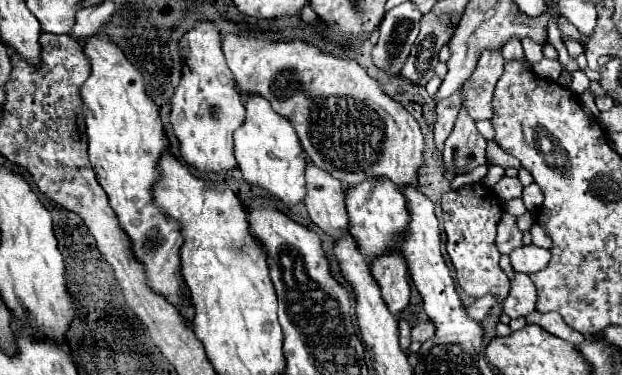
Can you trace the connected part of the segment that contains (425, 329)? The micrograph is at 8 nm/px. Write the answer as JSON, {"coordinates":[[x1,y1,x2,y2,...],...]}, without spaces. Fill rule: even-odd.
{"coordinates":[[428,320,428,322,420,322,412,328,412,344,410,344,410,350,416,352,428,338,434,336,434,322]]}

